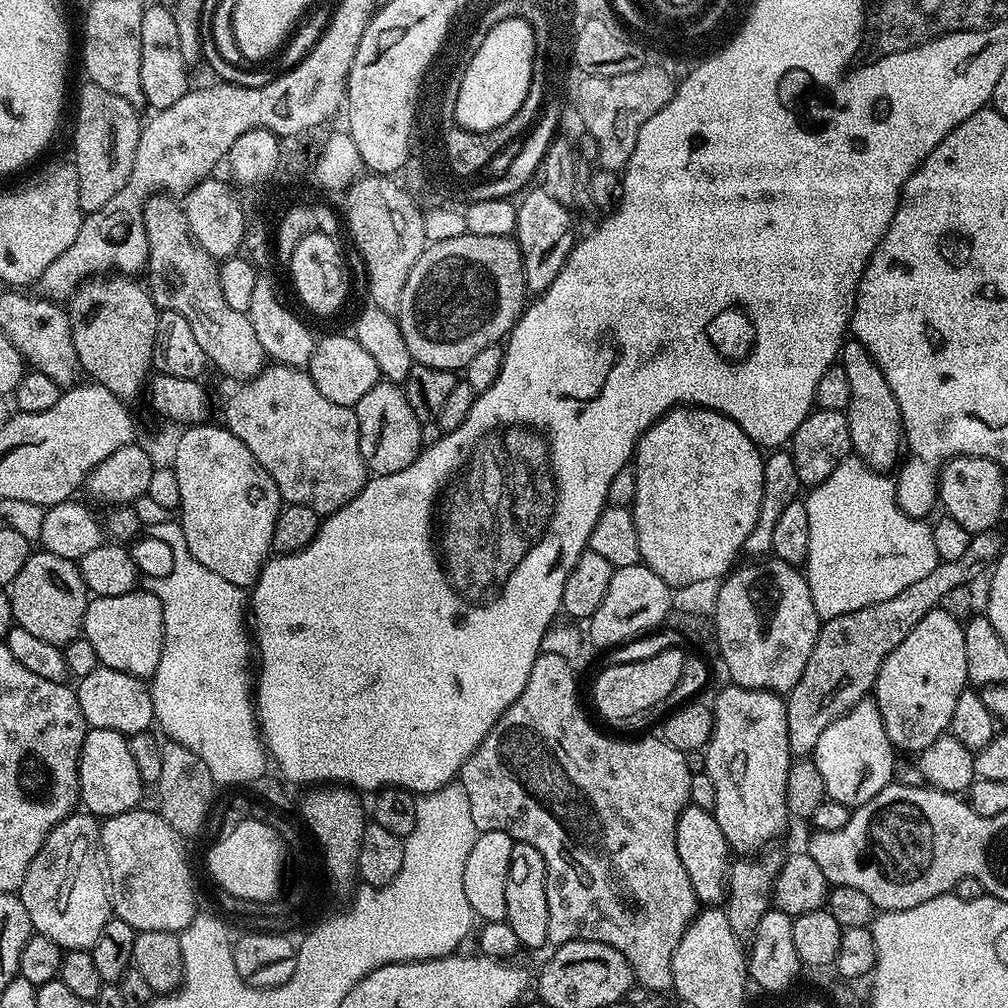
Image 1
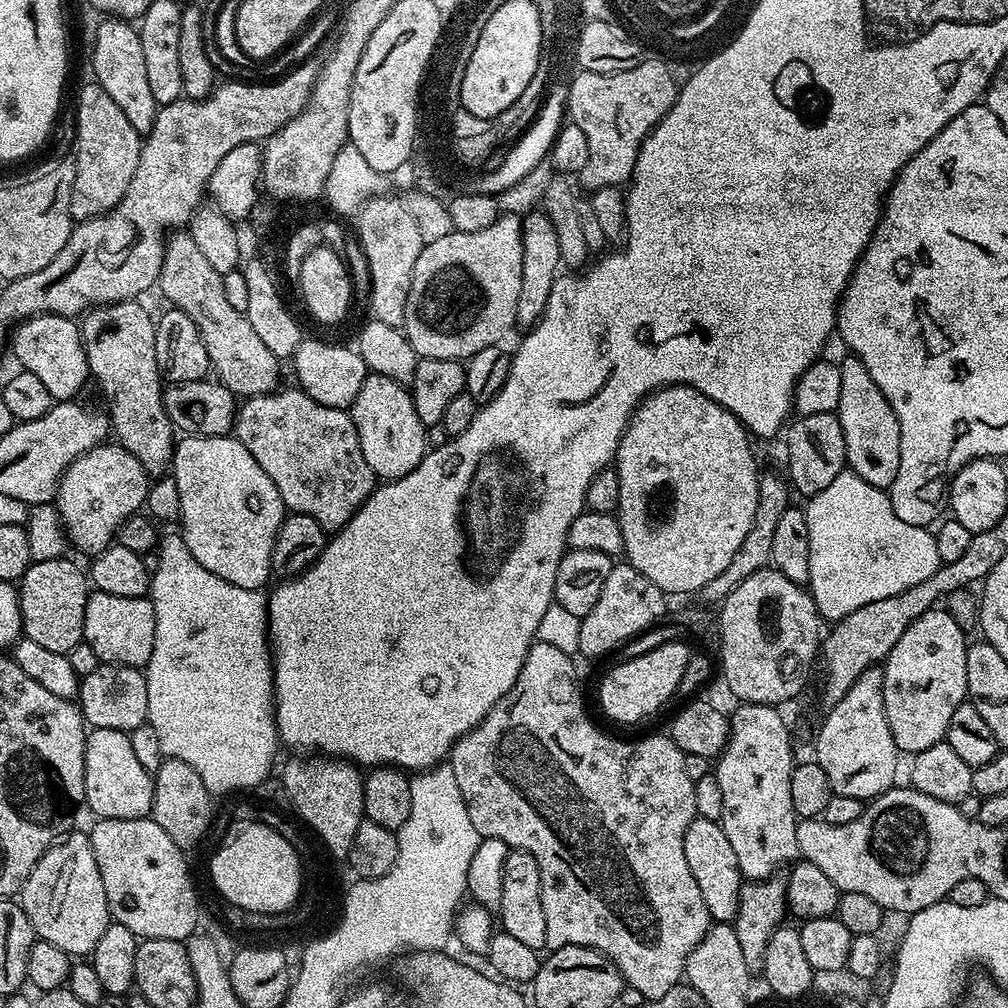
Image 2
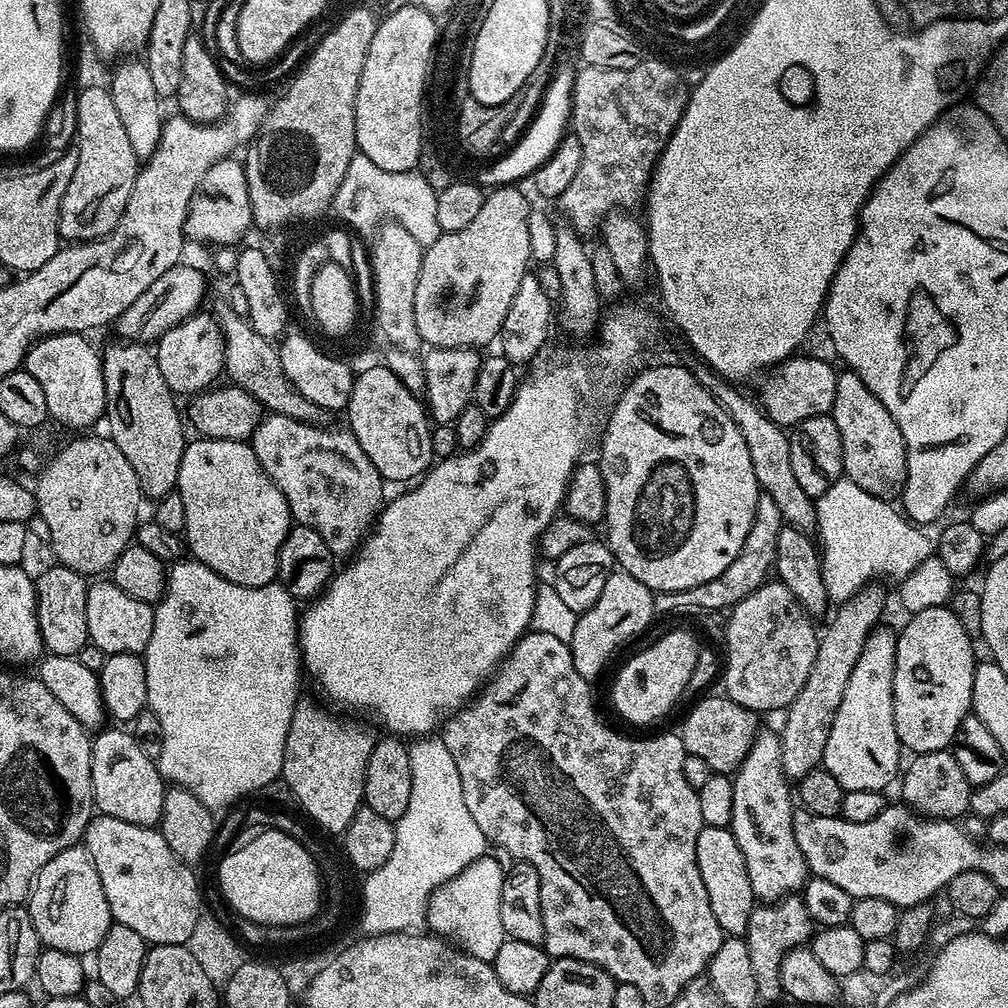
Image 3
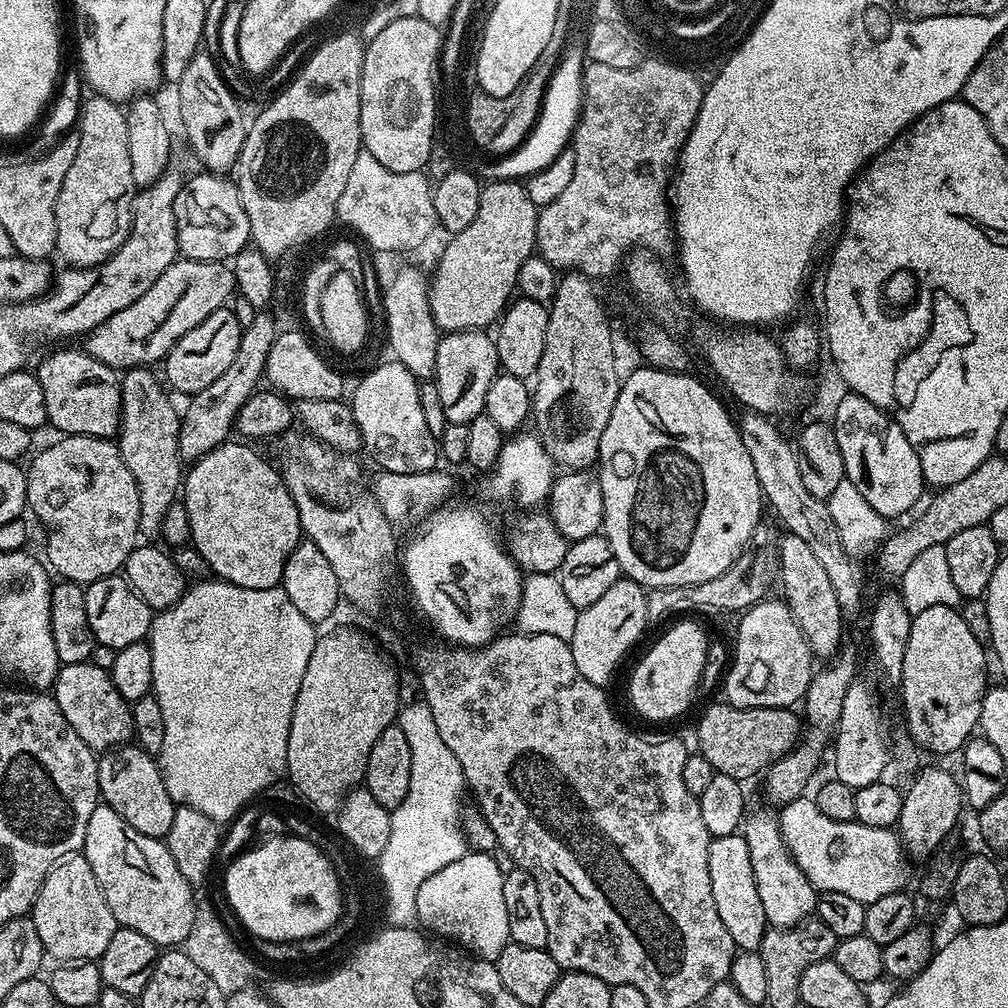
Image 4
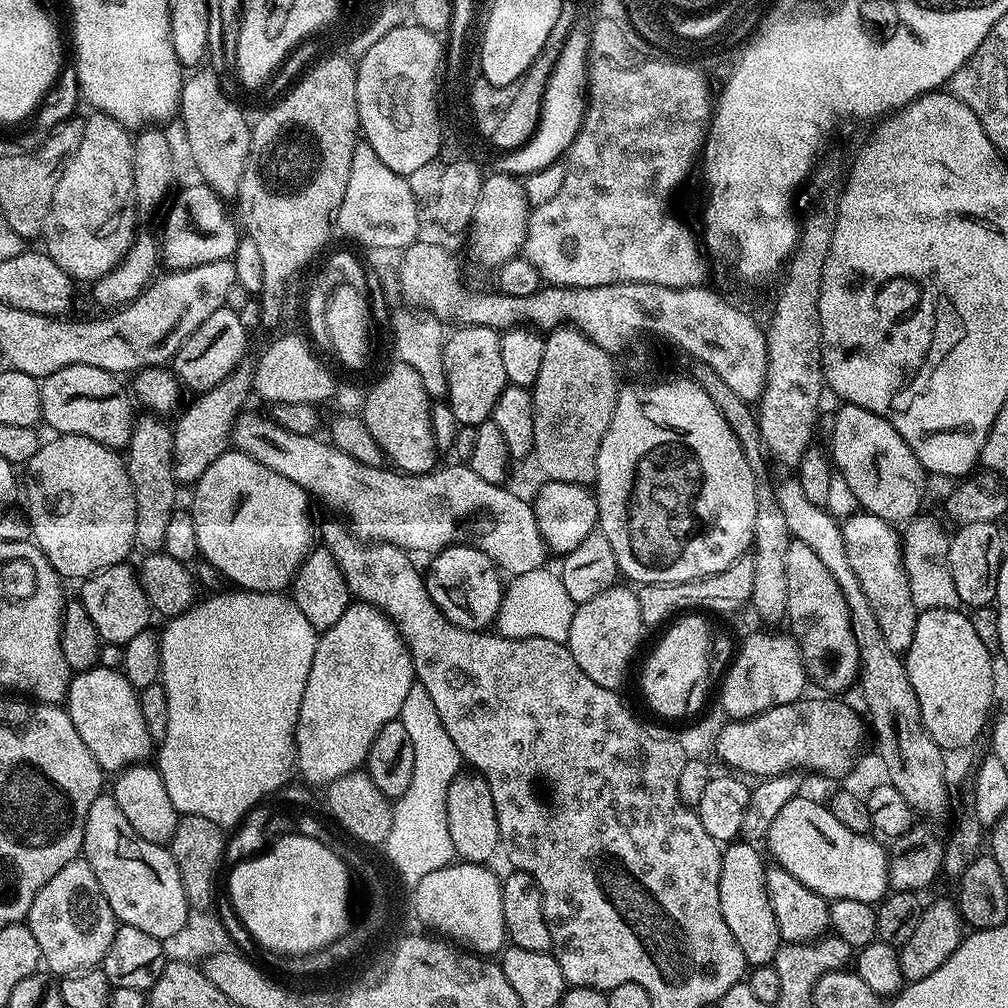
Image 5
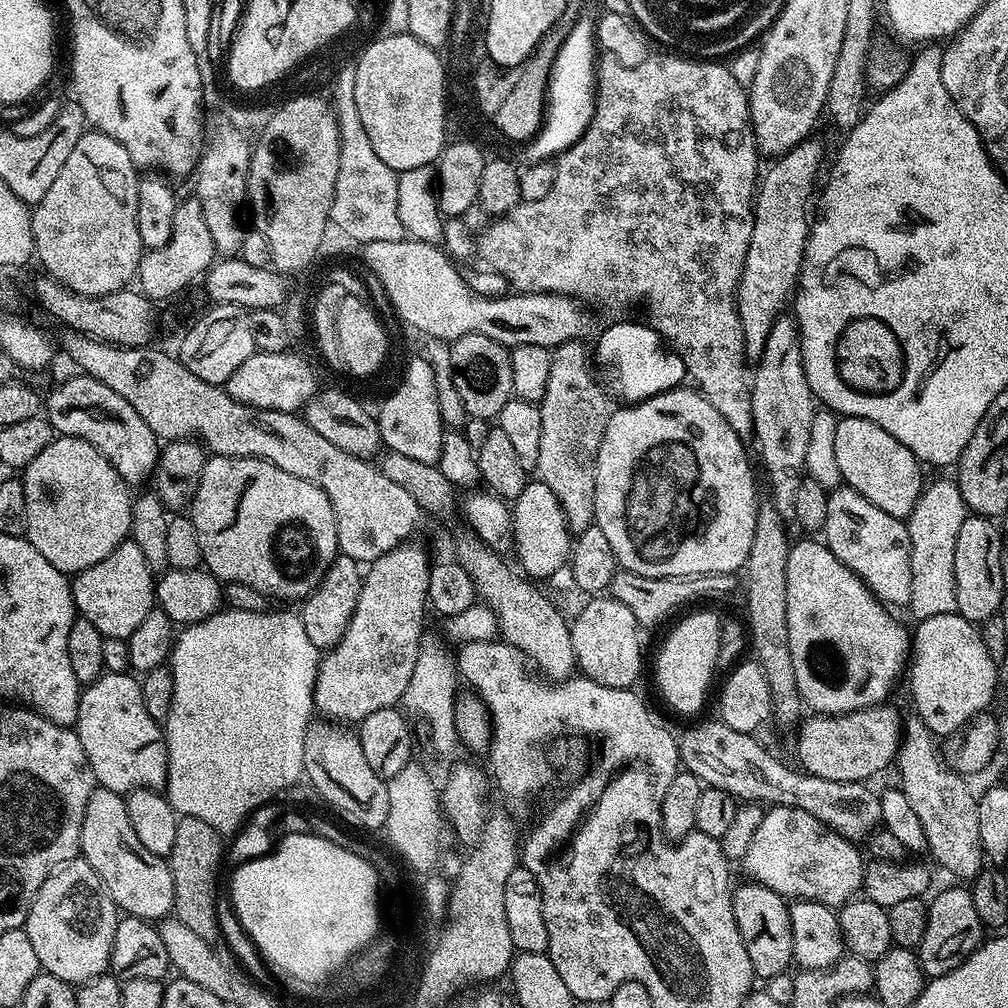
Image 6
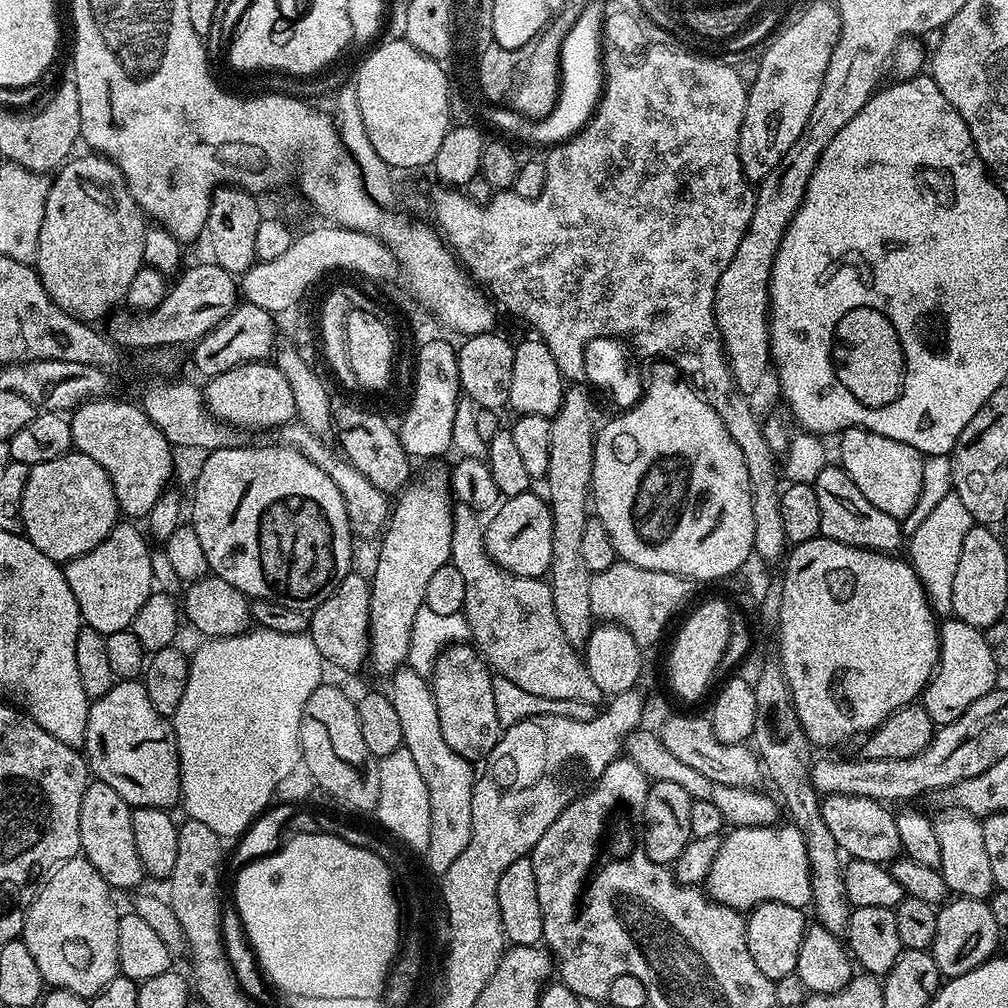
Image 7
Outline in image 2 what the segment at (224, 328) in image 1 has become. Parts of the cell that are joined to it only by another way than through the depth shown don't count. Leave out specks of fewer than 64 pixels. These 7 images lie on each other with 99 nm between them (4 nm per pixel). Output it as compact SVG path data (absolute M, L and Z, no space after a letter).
M188 230L173 231L165 239L159 288L171 307L180 308L190 314L190 318L194 318L194 324L202 334L202 342L206 342L211 371L237 398L277 391L281 383L281 357L266 350L262 338L254 334L254 326L250 326L247 315L234 310L234 305L226 298L223 275L210 266L209 260L198 250L198 245Z

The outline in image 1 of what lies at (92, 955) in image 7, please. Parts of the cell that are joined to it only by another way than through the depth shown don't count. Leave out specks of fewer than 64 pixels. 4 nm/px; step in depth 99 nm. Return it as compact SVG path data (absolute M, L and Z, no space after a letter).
M80 810L67 816L44 840L44 845L38 850L34 862L26 870L26 878L18 889L22 906L26 906L26 914L30 914L33 929L39 935L58 942L61 950L82 948L91 950L94 942L98 942L98 934L102 934L102 926L113 915L110 885L102 863L100 847L101 821L87 811Z

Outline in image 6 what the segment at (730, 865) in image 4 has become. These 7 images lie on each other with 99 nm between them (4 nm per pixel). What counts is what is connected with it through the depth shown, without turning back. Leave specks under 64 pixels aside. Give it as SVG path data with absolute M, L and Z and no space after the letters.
M747 882L732 893L734 922L738 922L738 934L746 942L746 954L750 954L753 977L766 982L774 974L782 974L793 967L794 938L790 930L789 901L774 890L755 882Z

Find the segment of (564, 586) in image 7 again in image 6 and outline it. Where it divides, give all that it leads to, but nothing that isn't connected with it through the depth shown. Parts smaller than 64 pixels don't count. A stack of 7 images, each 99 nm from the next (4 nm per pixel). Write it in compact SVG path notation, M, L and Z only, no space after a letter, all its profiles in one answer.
M568 340L551 349L550 382L546 382L546 394L538 401L542 414L542 442L534 469L538 479L554 490L554 498L558 498L568 530L573 534L586 530L595 521L598 450L614 411L614 404L608 401L603 386L592 373L589 349L587 352L582 345L580 340Z

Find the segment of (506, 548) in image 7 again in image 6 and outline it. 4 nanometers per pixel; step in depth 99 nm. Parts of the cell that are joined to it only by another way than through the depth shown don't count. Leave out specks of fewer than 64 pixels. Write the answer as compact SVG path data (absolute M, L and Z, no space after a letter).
M538 478L529 479L522 494L518 494L518 498L511 505L511 510L514 525L514 553L516 552L517 558L520 559L519 567L529 577L537 581L544 580L547 576L554 575L563 564L565 567L569 563L574 536L568 530L568 523L562 514L562 506L558 498L554 498L554 490L550 490L550 486L546 486Z

